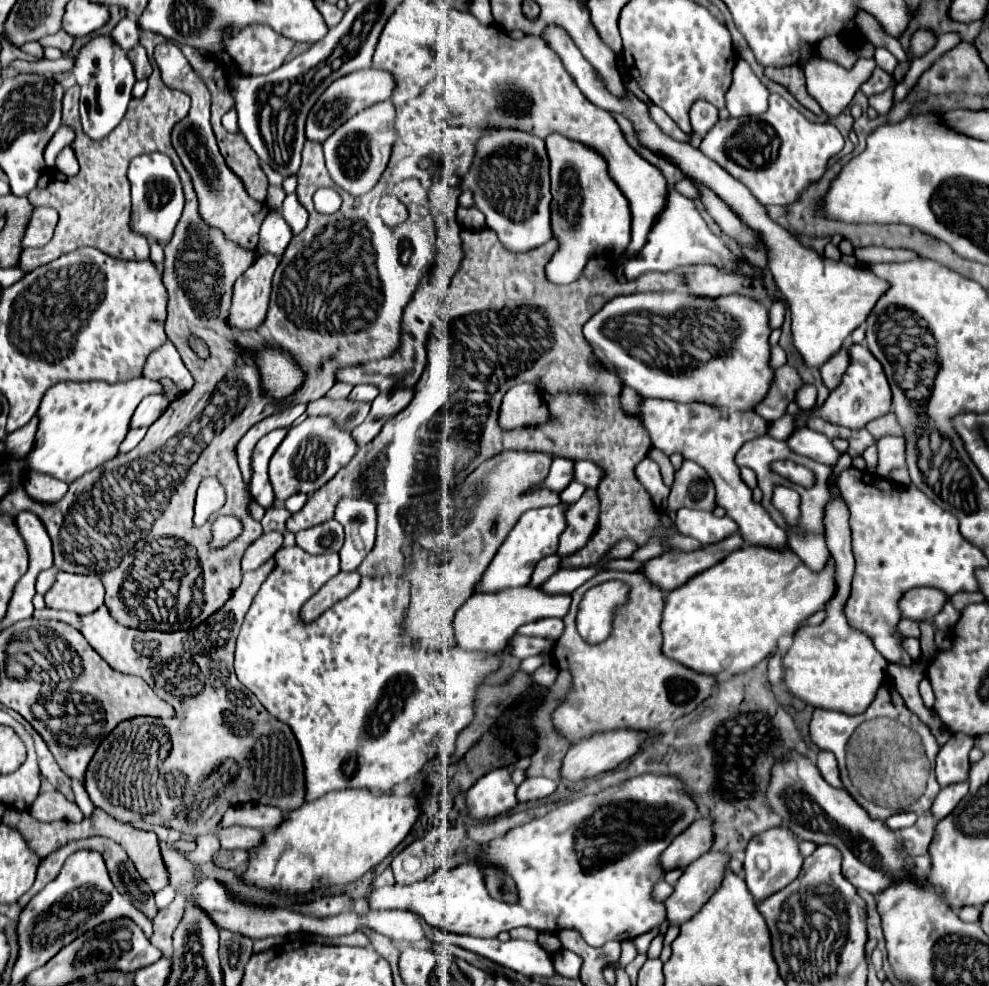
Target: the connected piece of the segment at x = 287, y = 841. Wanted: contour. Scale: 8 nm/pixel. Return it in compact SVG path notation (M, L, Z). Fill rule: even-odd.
M338 790L338 792L330 792L330 794L326 794L326 796L322 796L322 798L314 800L314 802L306 802L302 808L298 808L298 810L294 810L294 812L288 812L288 814L286 814L286 824L282 824L282 828L276 828L274 832L264 834L262 844L254 850L256 856L248 862L248 866L246 866L246 870L244 870L244 880L250 882L250 884L254 884L254 886L260 886L260 888L282 890L282 892L290 892L290 894L302 894L302 892L316 890L316 888L324 886L326 880L328 880L330 886L342 886L342 884L354 882L354 880L358 880L362 874L366 874L370 868L374 868L376 864L380 864L380 862L410 834L410 830L412 830L412 826L416 824L416 820L418 820L420 814L422 814L422 810L420 810L420 802L418 802L416 796L402 796L402 798L400 798L400 796L394 796L394 794L374 794L374 792L370 792L370 790Z

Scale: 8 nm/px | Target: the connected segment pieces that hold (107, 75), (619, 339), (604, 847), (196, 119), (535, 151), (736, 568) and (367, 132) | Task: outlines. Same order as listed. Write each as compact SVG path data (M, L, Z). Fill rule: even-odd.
M98 36L98 38L92 38L80 50L80 54L76 56L76 66L72 74L78 86L82 88L80 116L82 116L84 132L94 140L102 140L120 124L120 120L126 114L128 102L132 100L132 86L136 82L132 64L126 52L122 52L122 48L118 48L110 40L110 36Z
M688 290L674 292L636 292L628 296L612 298L596 312L590 322L584 326L584 336L594 348L594 354L606 366L606 370L618 374L624 380L624 386L638 390L644 398L662 398L682 404L700 402L712 404L728 414L754 410L762 402L772 386L774 368L770 366L770 326L768 326L768 306L750 298L748 294L728 294L718 298L694 296ZM692 330L698 330L698 340L692 336ZM694 344L714 344L714 352L700 360ZM688 352L688 366L682 360Z
M640 774L626 782L600 790L598 794L582 796L574 802L558 806L546 816L510 830L506 836L488 844L488 860L504 866L518 884L518 904L506 904L488 896L482 872L474 864L458 866L454 870L434 872L430 878L410 886L384 886L370 894L370 908L376 910L410 910L422 916L430 926L450 934L468 934L478 938L496 938L502 930L516 926L532 926L540 932L554 932L574 928L582 938L600 948L608 940L636 938L666 920L666 906L652 898L654 884L664 876L660 854L670 842L684 832L698 816L698 806L678 776L668 774Z
M188 64L188 96L192 98L190 116L186 120L180 120L172 132L172 144L184 162L186 170L192 176L194 190L198 194L200 212L202 218L214 226L220 228L228 240L234 240L236 244L256 250L258 244L258 230L266 218L266 214L272 210L266 202L256 202L248 196L242 182L226 168L226 162L222 154L218 152L216 138L210 126L210 92L204 84L204 80L196 74L196 70Z
M494 130L478 144L478 156L466 174L466 188L474 194L474 206L484 212L486 224L512 252L528 252L552 238L550 230L550 176L548 154L542 140L524 132Z
M742 546L734 550L726 560L690 578L682 588L666 594L666 606L662 614L664 654L680 664L702 672L732 676L754 668L776 648L780 636L792 636L814 612L822 610L836 592L834 560L830 558L822 572L810 570L790 548L766 548L766 546Z
M380 102L358 112L324 142L326 166L332 180L340 188L350 192L352 196L362 196L370 192L380 180L388 164L386 152L392 150L394 142L396 142L396 134L394 134L394 104L392 102Z

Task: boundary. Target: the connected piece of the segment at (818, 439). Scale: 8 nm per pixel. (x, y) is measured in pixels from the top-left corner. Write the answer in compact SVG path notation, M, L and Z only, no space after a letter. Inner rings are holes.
M810 428L794 430L786 442L788 442L792 452L806 456L806 458L812 458L812 460L826 464L826 466L830 466L830 464L834 466L840 458L840 452L832 446L832 442L824 434L814 432Z

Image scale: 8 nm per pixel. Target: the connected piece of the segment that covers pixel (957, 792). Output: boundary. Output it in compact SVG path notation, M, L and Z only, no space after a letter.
M968 782L950 784L950 786L942 788L942 790L938 792L938 796L936 796L932 808L930 808L934 820L938 822L938 820L946 818L946 816L948 816L948 814L958 806L958 802L960 802L966 794L968 794Z

